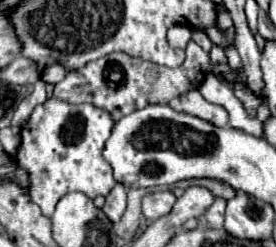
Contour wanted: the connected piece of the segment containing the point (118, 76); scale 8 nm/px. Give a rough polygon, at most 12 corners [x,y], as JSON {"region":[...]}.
{"region":[[187,43],[183,65],[109,53],[55,85],[117,121],[197,89],[213,69]]}

